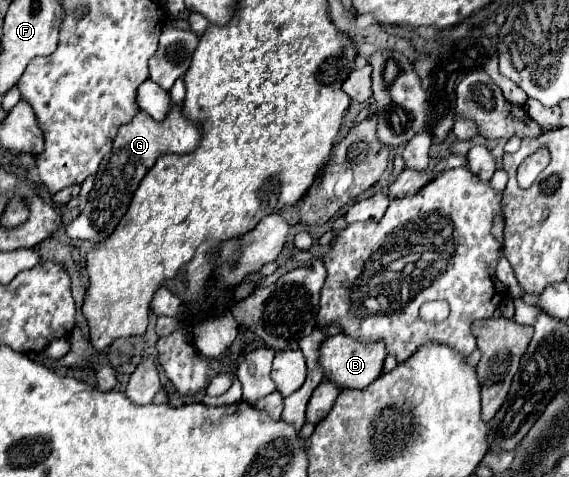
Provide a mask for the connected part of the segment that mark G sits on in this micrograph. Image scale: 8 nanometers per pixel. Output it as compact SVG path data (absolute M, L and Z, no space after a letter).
M173 104L165 120L161 122L153 120L147 112L139 110L129 124L119 126L111 154L107 154L101 160L87 204L77 216L77 220L73 220L67 226L67 236L75 240L89 240L93 244L105 242L111 236L111 232L117 228L121 218L125 216L133 192L137 190L143 176L151 170L155 160L163 154L189 154L199 146L199 142L201 142L199 126L185 118L179 104Z

